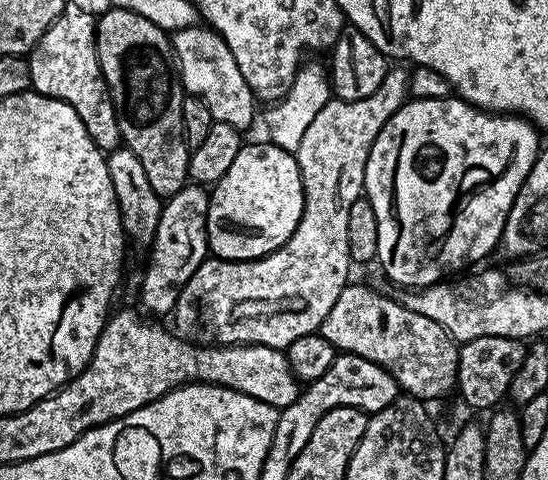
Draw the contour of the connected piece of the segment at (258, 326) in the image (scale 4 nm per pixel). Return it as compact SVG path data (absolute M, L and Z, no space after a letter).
M400 64L393 65L382 84L378 84L378 88L362 100L347 102L335 96L329 98L322 112L314 116L310 128L306 128L302 144L298 144L294 152L304 189L304 211L298 228L294 228L286 244L264 258L255 258L249 262L231 262L215 256L205 258L198 272L194 272L194 276L190 276L188 283L180 290L174 311L175 333L197 344L269 346L287 351L288 346L298 340L298 336L319 331L322 320L326 320L330 308L334 308L334 300L338 300L350 282L350 244L346 240L346 231L350 207L354 200L364 194L364 173L370 148L374 148L374 140L378 140L378 132L382 132L386 120L390 120L390 116L394 116L394 112L398 112L398 108L402 108L410 98L409 71L403 68Z

